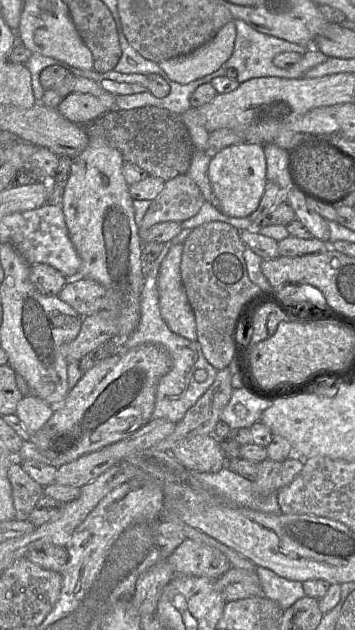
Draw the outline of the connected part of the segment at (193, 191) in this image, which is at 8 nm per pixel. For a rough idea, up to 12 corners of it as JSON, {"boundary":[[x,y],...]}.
{"boundary":[[182,174],[164,182],[139,226],[183,222],[205,199]]}

